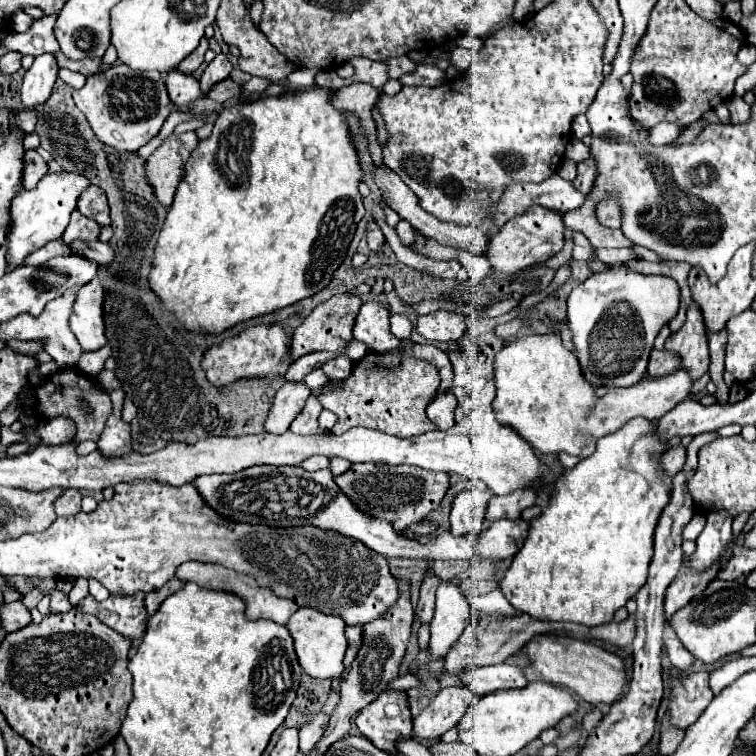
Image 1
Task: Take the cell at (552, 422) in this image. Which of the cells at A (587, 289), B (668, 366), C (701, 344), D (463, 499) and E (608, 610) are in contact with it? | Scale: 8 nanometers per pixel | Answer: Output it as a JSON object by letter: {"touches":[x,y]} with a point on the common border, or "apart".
{"A":{"touches":[582,372]},"B":{"touches":[661,376]},"C":{"touches":[687,373]},"D":"apart","E":{"touches":[615,431]}}

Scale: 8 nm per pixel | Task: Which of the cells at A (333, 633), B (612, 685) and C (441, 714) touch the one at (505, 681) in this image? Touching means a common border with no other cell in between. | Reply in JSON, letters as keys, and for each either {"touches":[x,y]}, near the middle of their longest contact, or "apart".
{"A":"apart","B":{"touches":[525,676]},"C":{"touches":[470,690]}}

